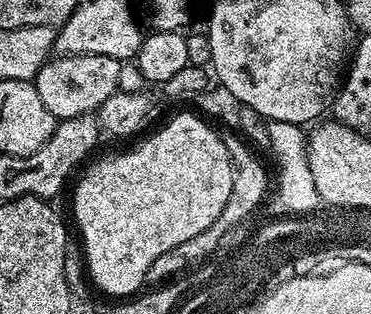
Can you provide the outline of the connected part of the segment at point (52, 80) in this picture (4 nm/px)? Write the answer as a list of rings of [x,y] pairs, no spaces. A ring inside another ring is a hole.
[[[54,55],[40,67],[33,83],[44,107],[58,121],[67,121],[85,113],[93,114],[108,95],[119,92],[117,79],[123,66],[123,62],[108,55]]]

